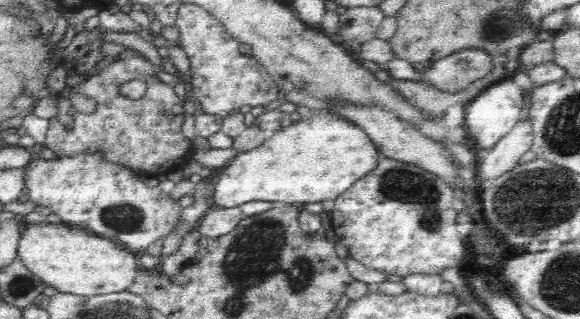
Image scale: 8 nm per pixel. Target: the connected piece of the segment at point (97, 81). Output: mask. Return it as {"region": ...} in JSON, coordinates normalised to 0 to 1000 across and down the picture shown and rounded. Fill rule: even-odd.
{"region":[[[221,154],[207,169],[205,188],[193,197],[186,210],[179,210],[169,232],[155,238],[152,248],[138,257],[124,273],[126,288],[143,298],[152,310],[160,310],[166,320],[166,342],[160,354],[148,357],[133,351],[124,335],[121,310],[102,304],[100,335],[102,354],[121,361],[124,379],[121,392],[107,386],[98,370],[84,376],[84,401],[76,442],[78,461],[90,467],[100,495],[110,489],[126,489],[134,483],[176,483],[176,498],[186,511],[210,514],[214,524],[222,524],[236,542],[238,536],[252,536],[252,542],[279,539],[286,545],[298,520],[316,517],[334,470],[331,439],[321,433],[314,414],[314,386],[322,361],[317,351],[317,323],[312,317],[298,276],[298,263],[284,263],[266,238],[267,219],[262,201],[245,169],[236,160]],[[243,248],[252,257],[252,292],[243,310],[229,317],[209,295],[207,270],[221,254]],[[276,348],[300,348],[303,367],[298,376],[276,370]]]}

